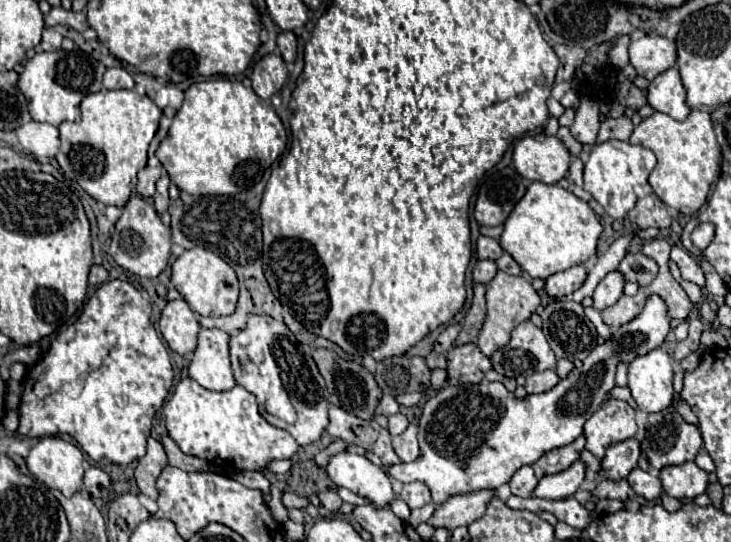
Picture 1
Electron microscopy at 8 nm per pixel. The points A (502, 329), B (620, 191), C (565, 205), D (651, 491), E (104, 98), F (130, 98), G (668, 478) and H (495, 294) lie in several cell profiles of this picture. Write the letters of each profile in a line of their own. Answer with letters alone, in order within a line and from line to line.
A H
B
C
D
E F
G

